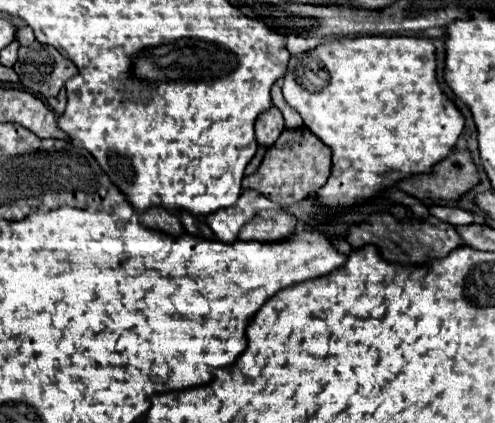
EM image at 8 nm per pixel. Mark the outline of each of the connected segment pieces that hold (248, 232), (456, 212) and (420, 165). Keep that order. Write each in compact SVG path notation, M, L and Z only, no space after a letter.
M258 212L244 228L240 230L240 240L256 240L256 242L272 242L288 236L296 226L296 218L286 212Z
M432 206L430 208L430 214L444 220L444 222L450 222L454 226L462 226L462 224L474 224L474 214L468 212L468 210L462 210L462 208L450 208L450 206Z
M360 36L360 38L344 38L344 40L332 40L324 46L318 46L312 52L306 54L296 54L290 58L288 64L288 72L284 76L284 98L286 102L300 112L304 124L316 134L320 136L320 140L324 144L328 144L332 148L332 172L330 178L323 186L316 192L319 203L323 206L358 206L364 200L376 198L382 192L390 190L396 186L396 182L400 182L400 178L410 178L414 174L428 174L434 170L434 166L444 160L444 156L448 156L448 152L452 150L452 146L456 144L462 128L464 128L464 116L462 112L456 108L456 104L448 104L446 94L442 92L438 78L436 78L436 48L430 40L426 38L414 38L414 36Z

